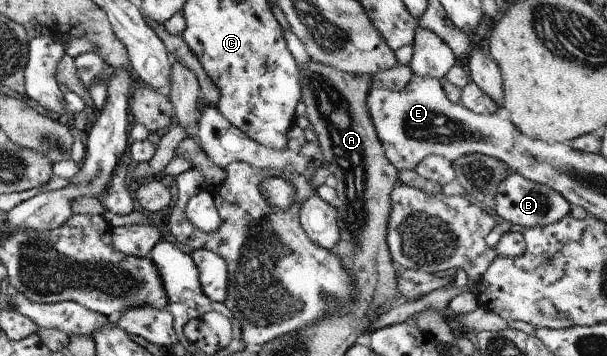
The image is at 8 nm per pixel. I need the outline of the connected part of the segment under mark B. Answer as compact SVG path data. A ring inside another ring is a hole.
M511 173L500 181L494 200L490 203L495 218L520 227L532 228L550 225L569 216L571 206L548 185L533 183L522 175Z

